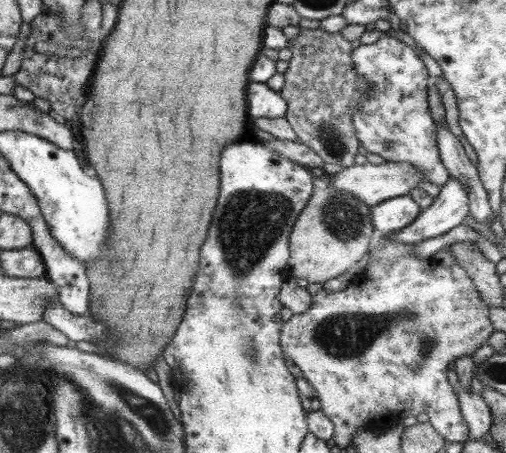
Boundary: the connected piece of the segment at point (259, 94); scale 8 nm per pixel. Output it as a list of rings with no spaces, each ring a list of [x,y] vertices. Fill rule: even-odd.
[[[264,83],[247,85],[247,113],[249,119],[267,117],[275,119],[286,115],[285,101],[279,92],[272,91]]]

